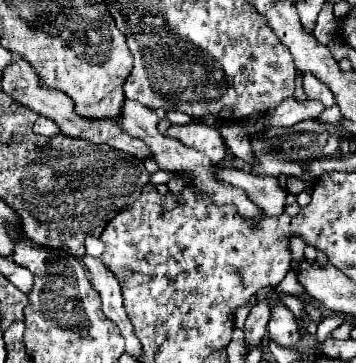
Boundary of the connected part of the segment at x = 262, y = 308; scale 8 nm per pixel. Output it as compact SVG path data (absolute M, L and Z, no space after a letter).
M268 298L256 302L256 306L250 308L250 314L248 314L246 326L244 326L244 340L248 346L256 346L264 340L266 326L270 320L270 308L272 308L272 302Z

